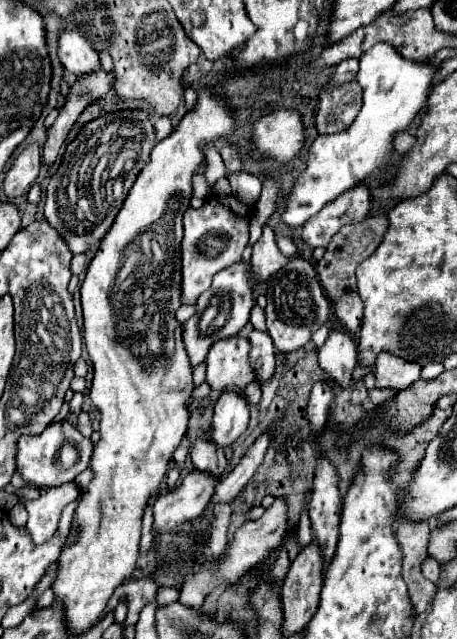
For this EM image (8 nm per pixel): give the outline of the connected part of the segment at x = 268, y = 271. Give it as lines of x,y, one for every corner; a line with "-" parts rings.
264,225
262,237
252,245
250,255
250,277
248,281
254,285
260,285
262,281
270,279
276,271
280,271
284,265
292,261
292,257
282,255
274,241
274,229
270,225

